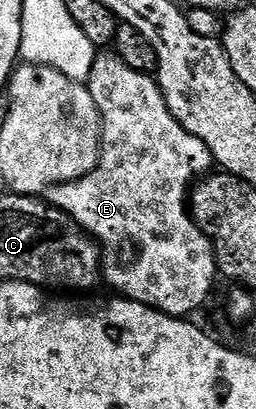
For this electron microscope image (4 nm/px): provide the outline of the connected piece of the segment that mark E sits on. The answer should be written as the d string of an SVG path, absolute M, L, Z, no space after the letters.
M108 49L97 54L86 86L94 97L94 105L98 105L100 110L100 164L86 177L51 187L46 192L47 202L58 210L65 211L83 231L88 232L96 240L97 244L104 239L154 235L154 239L138 239L148 249L142 255L140 269L132 273L126 271L122 275L122 281L111 281L112 271L102 269L103 282L117 296L132 299L136 303L147 303L164 315L191 316L191 311L198 310L207 301L212 286L215 285L216 279L218 280L216 250L212 248L212 242L204 234L204 230L192 218L189 203L190 188L213 170L214 160L210 149L205 143L198 141L194 133L186 130L174 117L174 113L170 113L155 78L143 71L130 69L130 65L126 65L126 61L122 61L122 57L116 54L115 50Z

